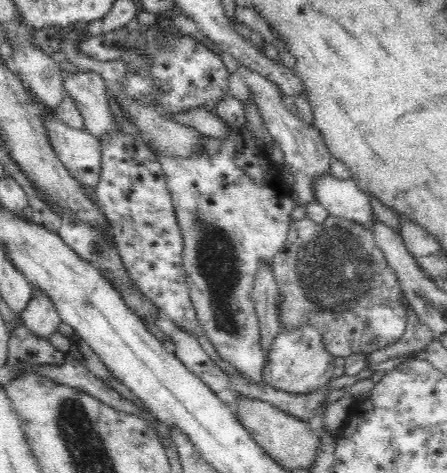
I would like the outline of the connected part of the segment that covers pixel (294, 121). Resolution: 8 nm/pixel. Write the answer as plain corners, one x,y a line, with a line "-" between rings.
240,66
239,71
244,77
249,90
254,93
254,99
264,120
265,127
272,139
276,139
276,142
280,144
280,148
285,155
285,161
282,163
283,171
290,172
294,176
294,183
288,186
288,195
300,206
314,202
312,179
316,179
324,173
330,173
330,159
333,159
333,155
323,141
321,132
312,126
306,125
283,104
284,97
274,82
266,80
266,78
246,68
246,66

